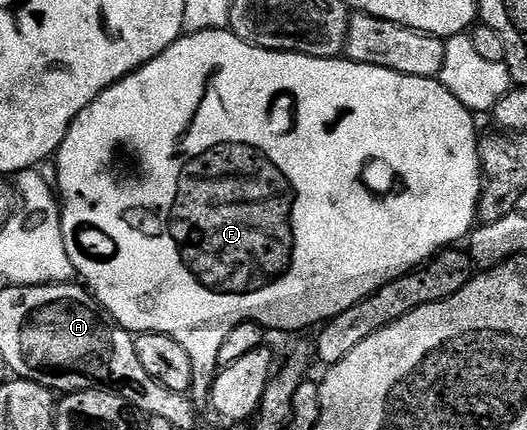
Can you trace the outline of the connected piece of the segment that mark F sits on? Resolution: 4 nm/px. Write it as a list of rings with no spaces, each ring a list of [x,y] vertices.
[[[212,29],[202,33],[182,35],[175,44],[167,47],[167,51],[163,51],[151,63],[137,69],[130,77],[124,77],[107,91],[103,91],[103,95],[99,95],[94,99],[69,124],[67,135],[55,154],[55,162],[57,161],[55,189],[59,194],[61,207],[63,247],[67,251],[67,259],[71,259],[74,274],[84,282],[89,292],[101,304],[101,308],[122,329],[127,329],[134,335],[139,333],[162,333],[171,339],[175,339],[175,343],[179,343],[179,347],[183,347],[183,351],[187,351],[187,356],[191,358],[191,371],[193,372],[192,396],[205,399],[208,398],[209,389],[213,386],[213,379],[219,372],[219,351],[223,347],[223,339],[227,339],[228,333],[234,327],[239,327],[239,323],[253,321],[256,325],[262,326],[269,331],[272,331],[272,329],[305,329],[308,325],[320,326],[322,323],[331,320],[335,315],[347,311],[347,307],[359,303],[367,295],[379,291],[379,287],[383,287],[387,283],[399,279],[403,274],[424,265],[430,257],[437,256],[442,249],[456,246],[468,238],[478,224],[477,204],[481,198],[481,182],[483,180],[479,132],[477,133],[477,125],[473,121],[476,120],[471,110],[463,107],[463,103],[459,103],[459,99],[455,99],[455,95],[451,95],[451,91],[447,91],[447,87],[443,87],[440,80],[432,77],[412,77],[383,67],[360,65],[354,61],[336,57],[308,57],[302,53],[278,53],[276,49],[258,49],[256,45],[239,39],[229,29]]]

